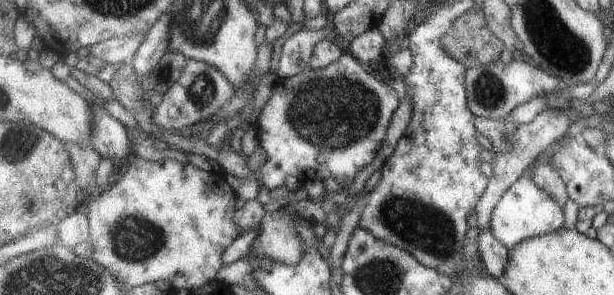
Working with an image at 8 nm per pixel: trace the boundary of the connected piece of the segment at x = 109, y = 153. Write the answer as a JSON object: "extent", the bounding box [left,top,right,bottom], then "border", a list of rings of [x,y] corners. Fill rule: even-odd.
{"extent":[91,107,134,187],"border":[[[96,107],[95,135],[91,143],[111,163],[111,171],[105,181],[112,187],[126,173],[128,157],[133,153],[134,147],[127,127],[116,120],[100,107]]]}

